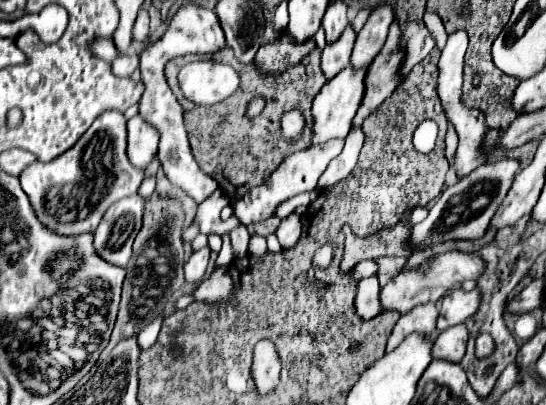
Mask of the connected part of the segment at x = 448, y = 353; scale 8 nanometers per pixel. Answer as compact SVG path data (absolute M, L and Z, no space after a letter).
M464 324L452 326L444 330L432 348L434 358L444 358L448 362L460 362L464 352L466 352L466 342L468 342L468 330Z

